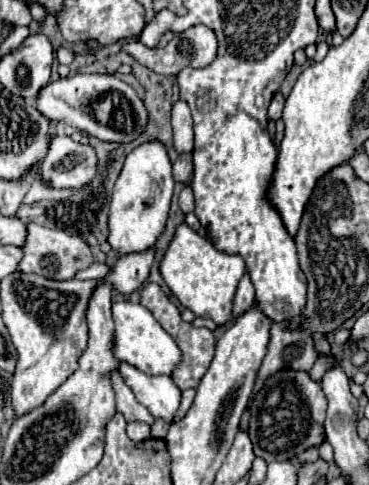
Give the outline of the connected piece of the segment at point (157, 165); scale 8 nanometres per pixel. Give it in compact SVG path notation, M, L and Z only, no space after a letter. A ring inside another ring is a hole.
M148 142L126 156L108 212L108 242L116 254L144 252L156 244L168 218L172 188L172 164L162 144Z

